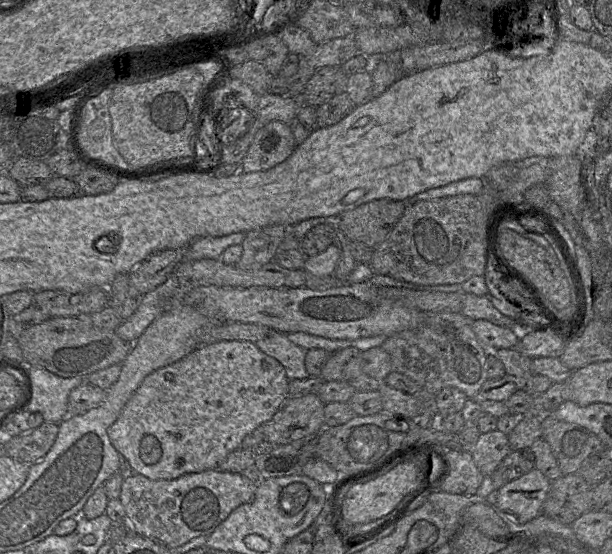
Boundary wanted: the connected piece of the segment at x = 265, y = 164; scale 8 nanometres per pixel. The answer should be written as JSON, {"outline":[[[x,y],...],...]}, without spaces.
{"outline":[[[270,121],[257,130],[239,164],[239,172],[268,170],[286,160],[295,148],[295,139],[289,125],[281,121]]]}

